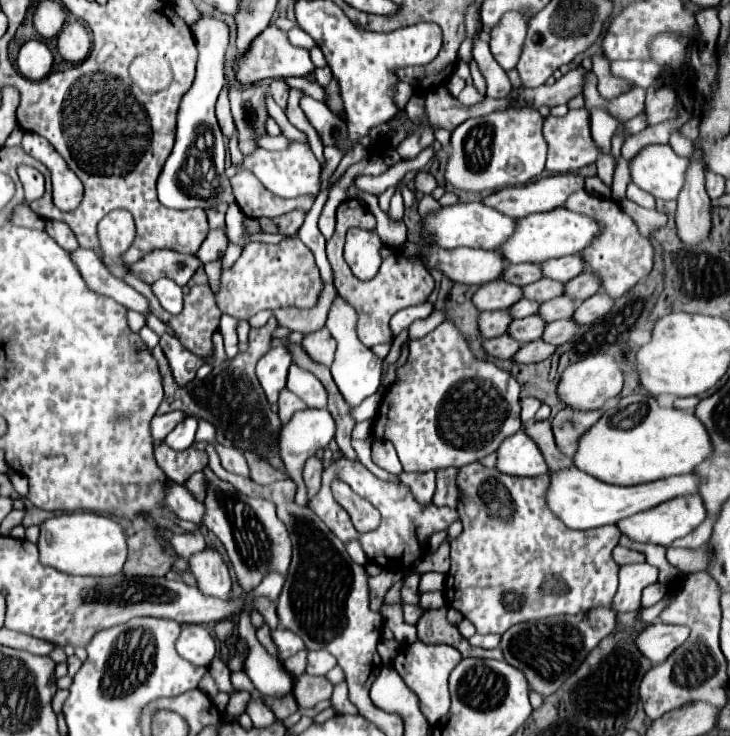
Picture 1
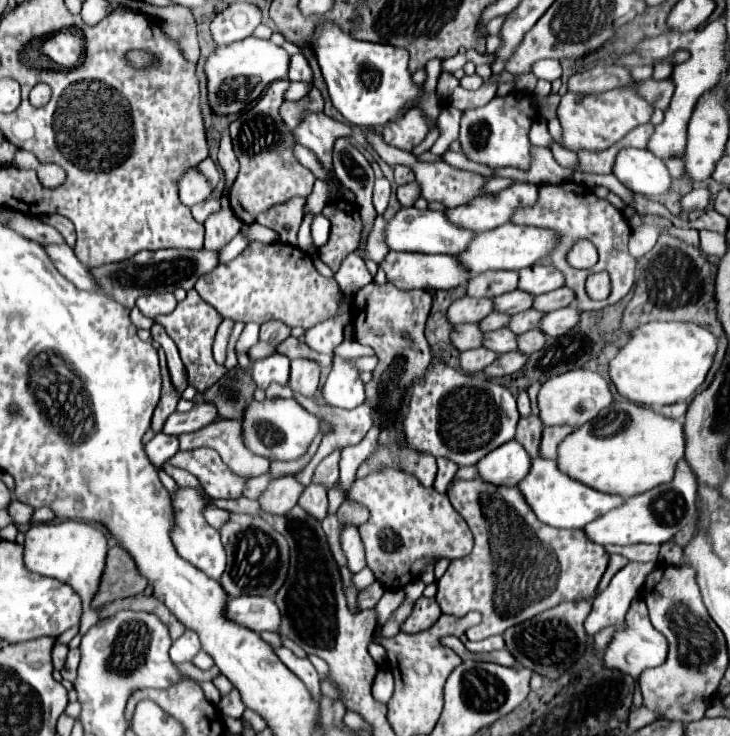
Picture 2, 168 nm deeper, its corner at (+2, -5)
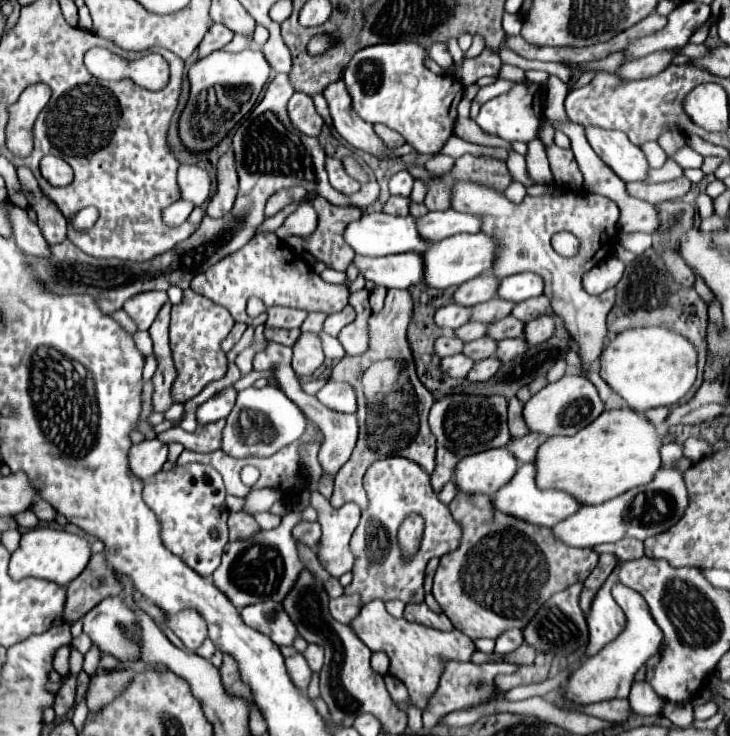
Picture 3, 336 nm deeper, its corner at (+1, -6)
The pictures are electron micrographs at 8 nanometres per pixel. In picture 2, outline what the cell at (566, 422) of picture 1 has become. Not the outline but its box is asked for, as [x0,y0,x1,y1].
[541,426,573,460]

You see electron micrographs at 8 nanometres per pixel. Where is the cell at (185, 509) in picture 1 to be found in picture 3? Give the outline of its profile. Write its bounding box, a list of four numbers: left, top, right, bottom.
[228,513,260,541]

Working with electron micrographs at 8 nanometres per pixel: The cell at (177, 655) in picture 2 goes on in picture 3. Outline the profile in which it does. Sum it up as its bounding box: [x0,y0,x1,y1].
[164,611,208,651]

